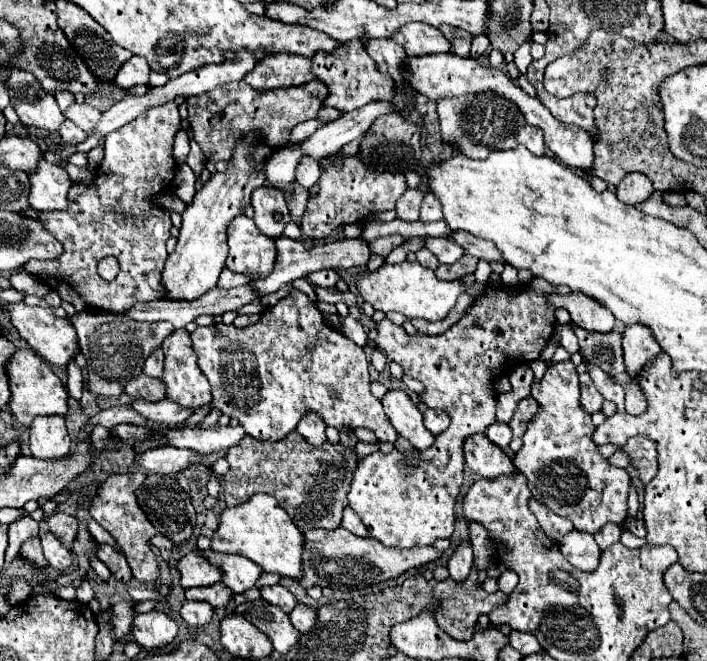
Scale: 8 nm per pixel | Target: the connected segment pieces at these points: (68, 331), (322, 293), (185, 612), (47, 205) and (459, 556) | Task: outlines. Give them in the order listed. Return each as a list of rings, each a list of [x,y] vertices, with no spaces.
[[[13,303],[5,305],[3,309],[9,309],[11,323],[19,331],[19,335],[49,363],[57,367],[67,367],[69,361],[79,353],[79,339],[75,327],[65,319],[57,317],[53,309],[41,309],[41,307],[27,307],[25,303]]]
[[[315,289],[315,291],[317,291],[319,301],[325,301],[325,303],[339,303],[341,301],[341,293],[337,289]]]
[[[185,601],[181,607],[181,617],[191,625],[191,627],[201,627],[211,621],[213,617],[213,607],[205,605],[203,601]]]
[[[45,159],[41,161],[37,173],[31,175],[31,193],[29,193],[29,203],[35,211],[65,211],[69,207],[69,193],[71,189],[71,181],[69,175],[63,167],[59,165],[51,165]]]
[[[463,543],[455,549],[455,553],[451,555],[449,559],[449,575],[451,579],[461,585],[467,577],[469,577],[469,571],[471,571],[471,565],[473,565],[473,553],[471,553],[471,545],[469,543]]]

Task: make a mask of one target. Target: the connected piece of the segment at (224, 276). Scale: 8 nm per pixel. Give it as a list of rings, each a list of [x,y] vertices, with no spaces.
[[[225,267],[225,269],[223,269],[223,273],[221,273],[221,277],[219,277],[219,281],[217,281],[217,287],[231,289],[231,287],[245,285],[245,283],[249,283],[249,279],[247,279],[247,277],[241,277],[241,275],[237,275],[237,273],[233,273],[233,271],[229,271],[229,269]]]

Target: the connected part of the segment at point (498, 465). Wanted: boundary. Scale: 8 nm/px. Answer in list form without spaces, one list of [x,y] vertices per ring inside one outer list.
[[[483,433],[469,437],[463,445],[467,465],[485,479],[495,479],[499,475],[513,475],[517,469],[503,449],[493,445]]]

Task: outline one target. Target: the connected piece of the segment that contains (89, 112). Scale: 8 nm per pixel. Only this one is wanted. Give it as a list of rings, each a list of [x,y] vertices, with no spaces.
[[[75,103],[69,111],[65,111],[65,117],[67,119],[71,119],[77,127],[81,127],[83,131],[93,131],[95,127],[97,127],[97,123],[101,121],[101,111],[99,109],[95,109],[95,107],[91,107],[91,105],[87,105],[87,103],[83,103],[83,105],[79,105],[79,103]]]

